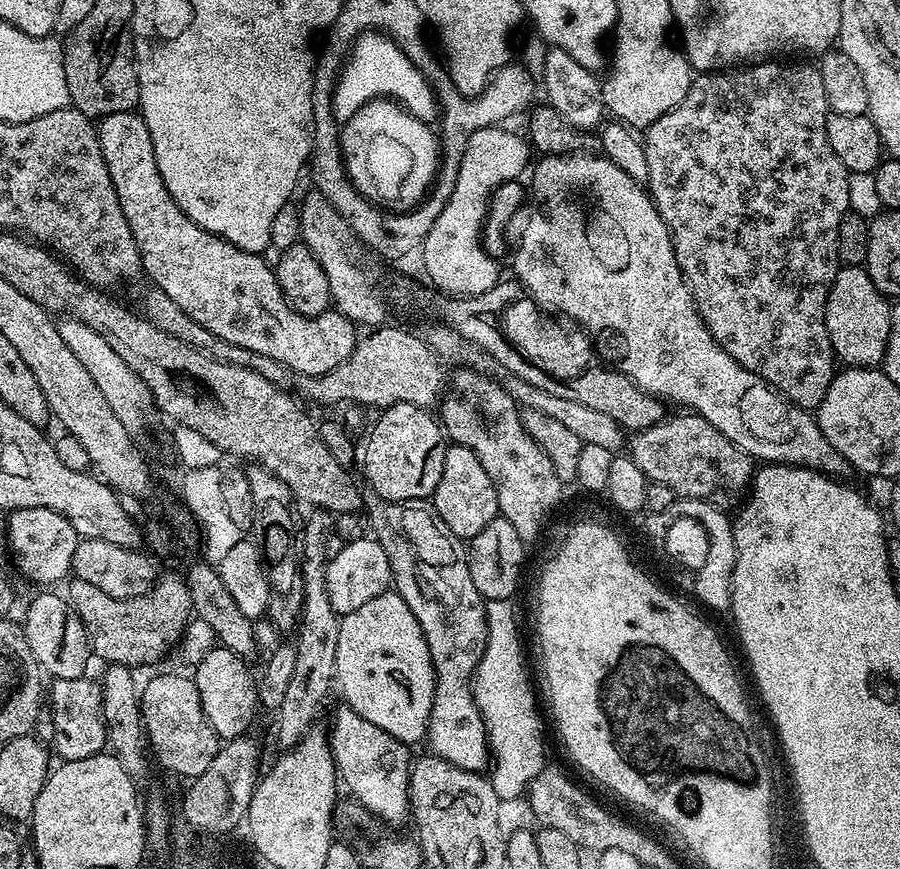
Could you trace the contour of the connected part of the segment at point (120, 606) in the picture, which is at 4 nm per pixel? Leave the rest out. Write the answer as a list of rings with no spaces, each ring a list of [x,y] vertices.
[[[168,572],[164,576],[163,573],[146,594],[136,596],[133,600],[110,598],[110,594],[102,594],[102,590],[98,590],[98,586],[90,586],[90,582],[79,578],[69,579],[67,584],[66,599],[77,612],[78,618],[84,623],[85,630],[88,631],[91,651],[97,657],[100,655],[108,664],[137,666],[136,664],[152,664],[155,660],[162,659],[171,648],[173,651],[174,645],[184,635],[185,628],[194,616],[191,592],[185,577],[180,574],[175,576],[174,573]]]

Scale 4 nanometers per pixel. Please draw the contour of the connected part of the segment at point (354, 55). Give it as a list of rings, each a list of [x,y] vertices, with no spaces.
[[[380,30],[361,32],[356,39],[340,77],[336,79],[336,89],[332,95],[332,113],[337,122],[353,118],[356,111],[370,100],[387,98],[397,102],[414,118],[429,126],[441,119],[442,109],[437,101],[432,85],[410,58],[396,44],[391,36]]]

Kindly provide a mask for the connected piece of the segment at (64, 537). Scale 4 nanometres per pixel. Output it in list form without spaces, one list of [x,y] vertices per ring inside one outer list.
[[[18,508],[8,516],[7,547],[12,548],[21,570],[36,584],[63,581],[72,572],[71,554],[77,543],[74,526],[65,516],[49,508]]]

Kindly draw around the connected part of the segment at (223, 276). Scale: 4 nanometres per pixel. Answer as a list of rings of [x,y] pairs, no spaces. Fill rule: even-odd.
[[[139,111],[119,112],[103,117],[99,121],[98,131],[100,149],[106,158],[122,214],[126,214],[126,222],[130,222],[134,242],[140,251],[143,275],[148,275],[152,279],[149,281],[163,290],[170,302],[174,302],[191,320],[198,322],[198,326],[210,330],[210,334],[220,340],[242,346],[251,352],[266,354],[266,358],[274,358],[279,364],[301,376],[321,376],[334,370],[334,366],[342,366],[342,362],[350,358],[358,339],[358,332],[352,321],[335,310],[329,310],[320,316],[303,316],[295,312],[284,297],[273,265],[267,264],[261,253],[247,252],[226,242],[221,236],[202,230],[202,226],[195,224],[180,209],[178,202],[174,202],[170,190],[166,190],[166,182],[162,182],[162,174],[154,156],[152,135]]]

